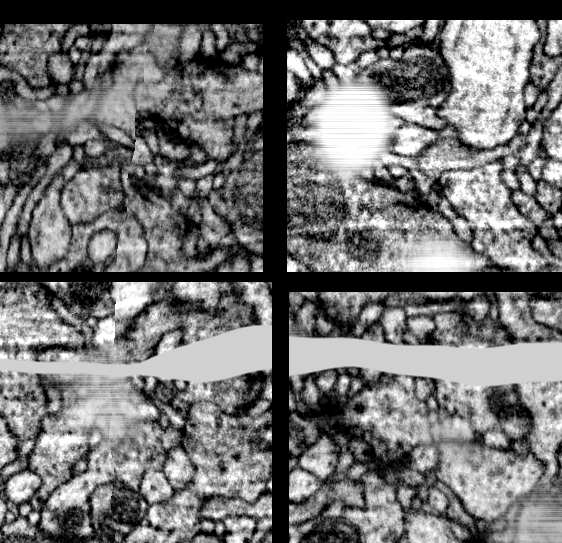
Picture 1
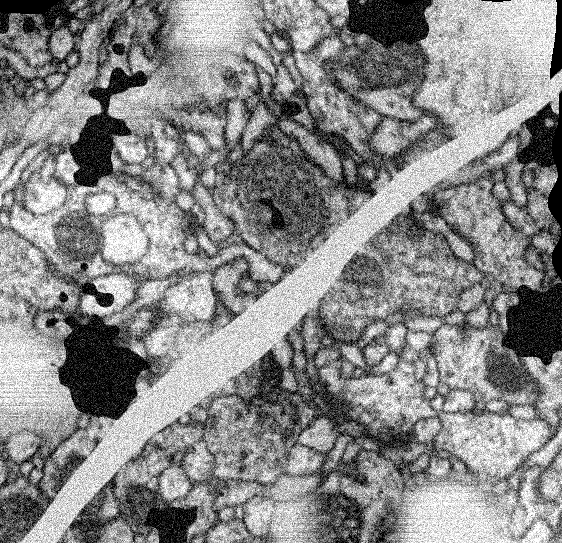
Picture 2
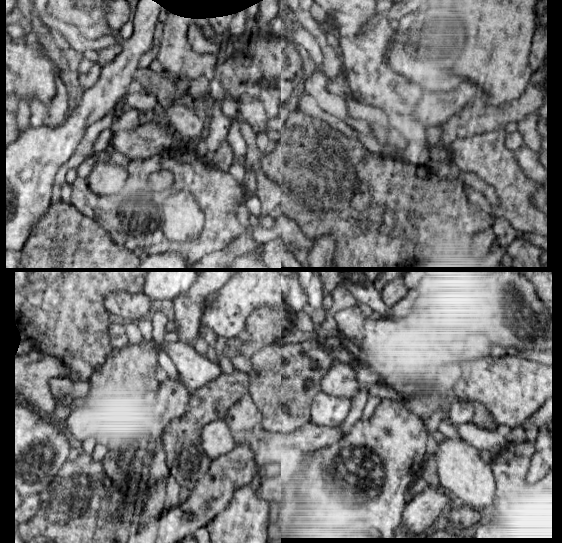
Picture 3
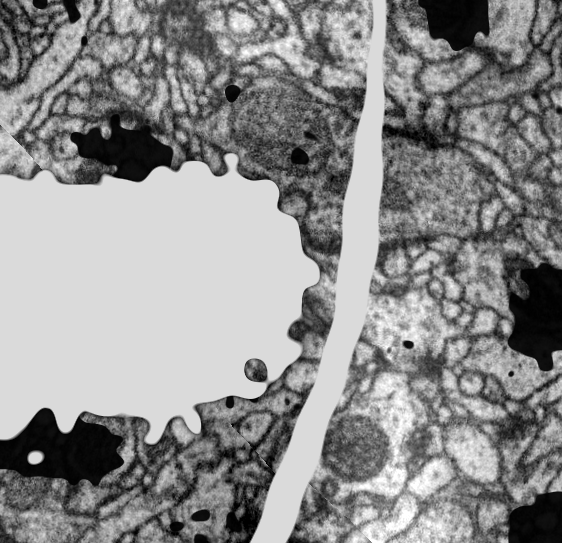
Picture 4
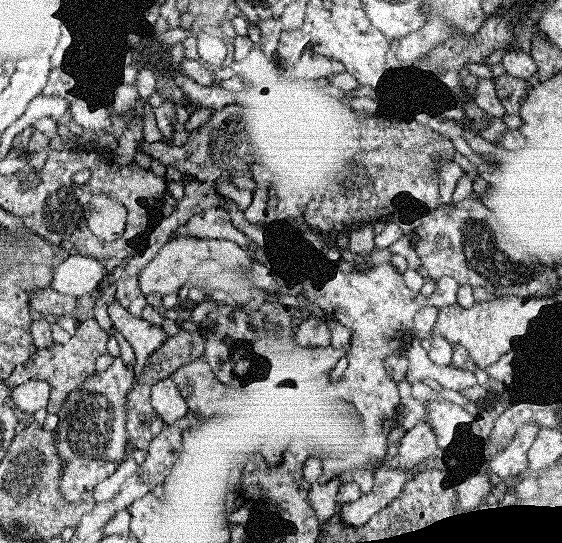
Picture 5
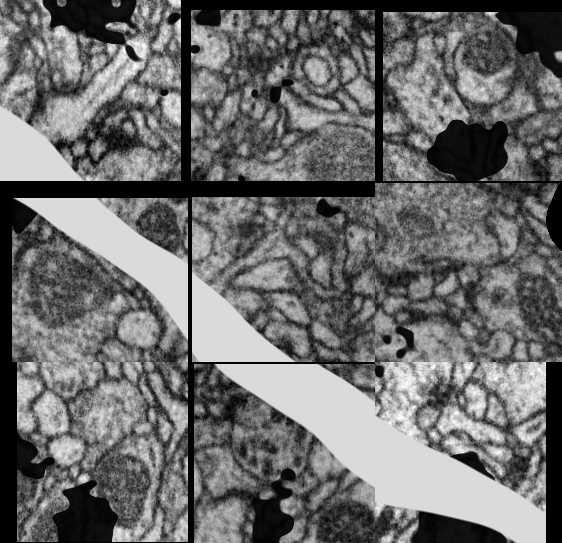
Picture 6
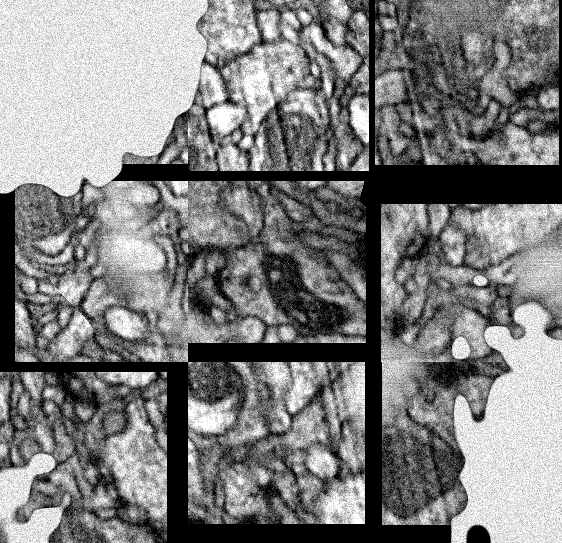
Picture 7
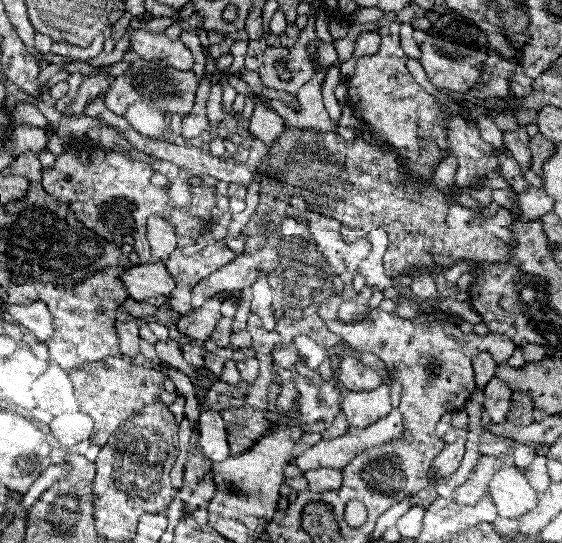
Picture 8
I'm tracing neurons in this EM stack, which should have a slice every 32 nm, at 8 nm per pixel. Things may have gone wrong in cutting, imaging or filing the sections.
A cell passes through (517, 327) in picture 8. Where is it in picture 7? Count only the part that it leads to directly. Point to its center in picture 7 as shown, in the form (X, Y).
(276, 281)

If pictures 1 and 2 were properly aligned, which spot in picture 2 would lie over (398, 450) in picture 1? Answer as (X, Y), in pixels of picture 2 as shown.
(399, 426)

